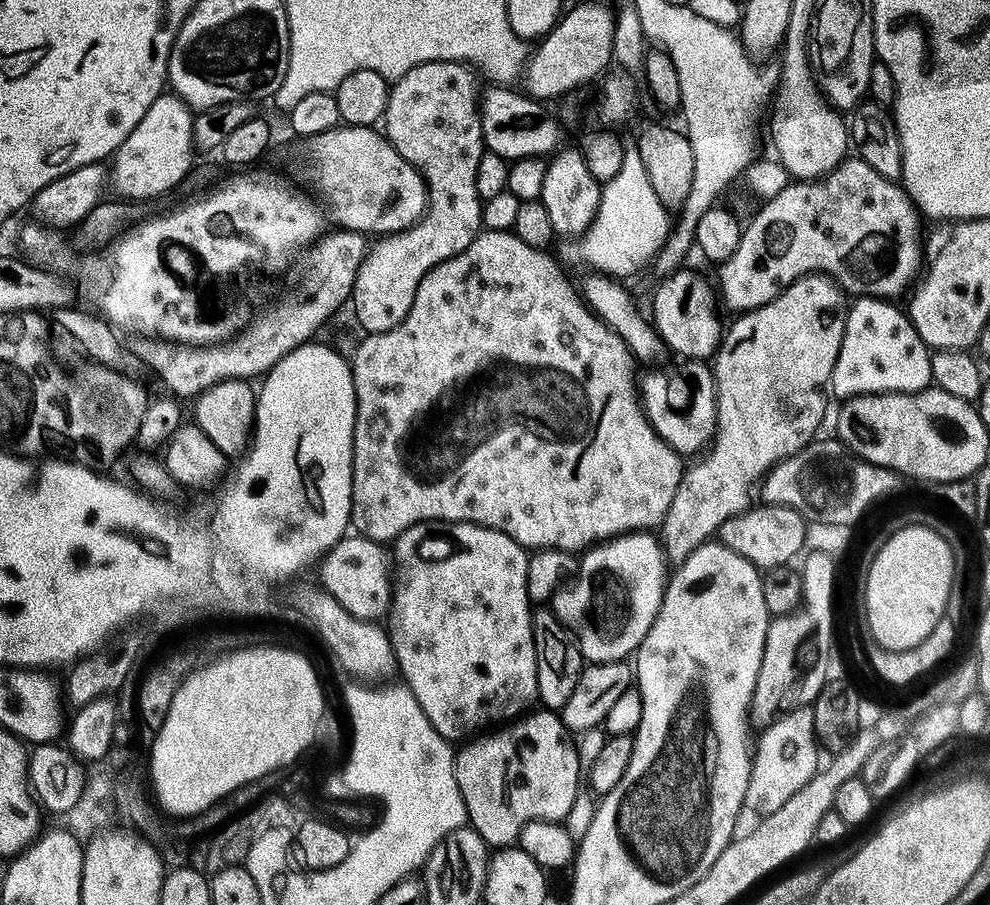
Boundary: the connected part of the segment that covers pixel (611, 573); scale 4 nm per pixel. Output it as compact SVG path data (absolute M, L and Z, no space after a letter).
M651 531L613 536L589 547L579 557L576 581L568 592L557 591L550 607L560 623L574 637L583 659L610 664L631 657L646 638L666 587L664 549Z

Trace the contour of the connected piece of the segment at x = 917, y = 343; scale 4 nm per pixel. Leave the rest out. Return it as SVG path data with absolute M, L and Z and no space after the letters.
M861 296L849 307L842 350L832 371L830 392L833 397L840 396L841 401L846 401L851 396L869 396L875 392L920 392L932 384L930 349L922 342L907 315L901 309L899 312L894 305L875 296Z

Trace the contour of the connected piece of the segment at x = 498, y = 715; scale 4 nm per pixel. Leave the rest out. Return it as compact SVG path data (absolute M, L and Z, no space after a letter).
M452 522L447 525L447 528L449 534L456 539L456 544L460 549L453 556L448 556L445 560L436 560L433 564L427 564L424 560L412 560L416 556L416 547L428 536L428 530L430 530L428 524L410 526L400 536L396 537L394 541L396 556L402 563L409 564L401 570L400 580L398 576L398 583L394 588L394 607L390 612L390 621L392 620L390 639L392 641L393 653L396 655L396 667L399 675L404 675L402 677L403 683L414 694L418 706L422 706L422 710L426 714L430 726L434 726L434 730L438 730L438 734L444 740L457 742L456 740L461 739L460 741L463 741L465 738L471 737L473 734L479 733L489 726L500 726L505 722L515 721L521 714L527 713L538 700L538 670L536 669L535 640L532 637L533 609L530 607L527 594L527 564L529 553L514 538L510 538L498 530L487 528L481 524Z

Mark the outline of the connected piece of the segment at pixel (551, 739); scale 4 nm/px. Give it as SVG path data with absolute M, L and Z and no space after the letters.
M536 711L484 734L489 736L476 738L481 740L468 742L473 744L465 743L465 748L455 753L456 781L469 817L481 816L488 824L515 826L530 820L567 821L576 804L580 780L582 784L580 753L555 711Z

